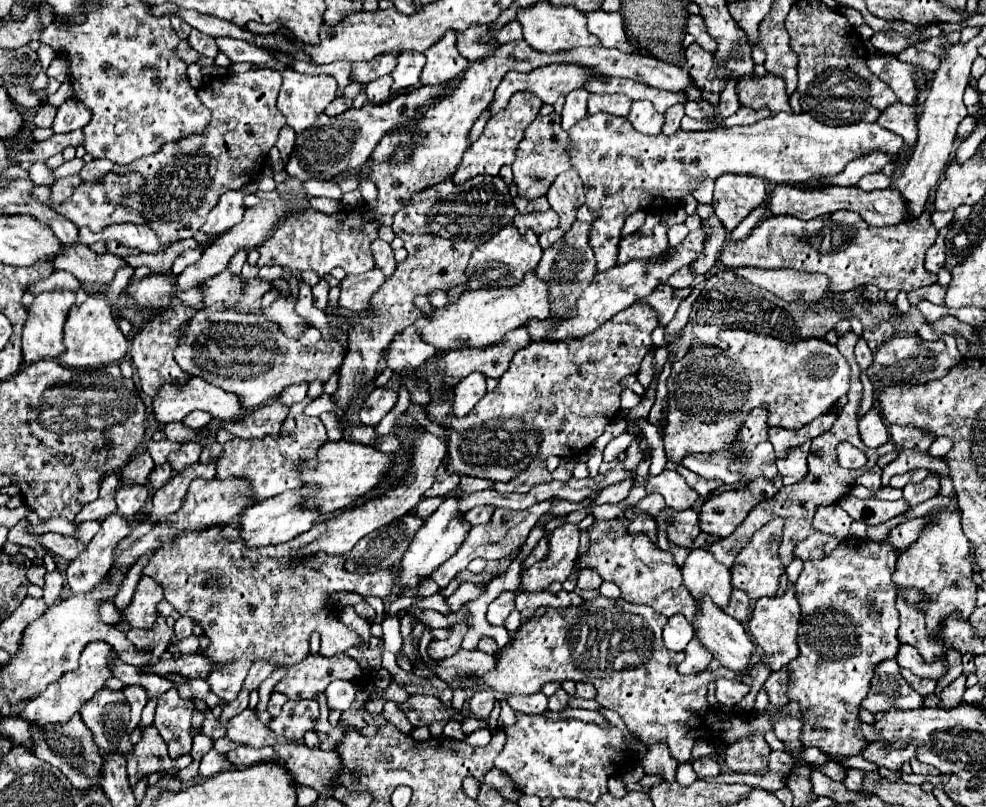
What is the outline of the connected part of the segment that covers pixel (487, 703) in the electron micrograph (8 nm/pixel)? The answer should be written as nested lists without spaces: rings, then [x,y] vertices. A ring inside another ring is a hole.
[[[479,689],[475,695],[469,699],[469,709],[475,719],[487,719],[489,713],[495,707],[495,693],[491,689]]]

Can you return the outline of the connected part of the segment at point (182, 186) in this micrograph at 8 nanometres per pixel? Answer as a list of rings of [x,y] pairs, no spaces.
[[[273,69],[219,75],[197,89],[197,97],[211,109],[211,121],[201,135],[187,135],[177,143],[167,143],[157,155],[135,159],[129,165],[93,159],[85,163],[79,175],[85,183],[93,183],[101,181],[107,173],[141,173],[145,179],[145,225],[157,231],[157,237],[165,245],[189,239],[205,223],[207,213],[219,203],[225,191],[237,191],[261,177],[267,155],[285,125],[285,117],[275,105],[279,89],[281,73]]]

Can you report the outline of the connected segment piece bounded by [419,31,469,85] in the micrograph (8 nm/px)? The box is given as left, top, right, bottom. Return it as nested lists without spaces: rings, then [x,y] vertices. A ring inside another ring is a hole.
[[[445,31],[445,35],[425,51],[427,65],[421,71],[421,85],[439,85],[457,79],[469,61],[459,55],[455,47],[455,31]]]

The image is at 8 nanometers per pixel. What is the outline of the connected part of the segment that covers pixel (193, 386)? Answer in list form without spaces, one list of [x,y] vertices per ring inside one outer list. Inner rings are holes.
[[[191,377],[185,385],[165,383],[165,387],[161,387],[161,391],[157,391],[157,399],[153,399],[153,415],[155,415],[155,421],[159,425],[167,425],[171,421],[183,421],[185,415],[189,415],[195,409],[207,411],[219,421],[233,421],[243,411],[237,395],[227,393],[227,391],[223,391],[211,383],[205,383],[201,377]]]

